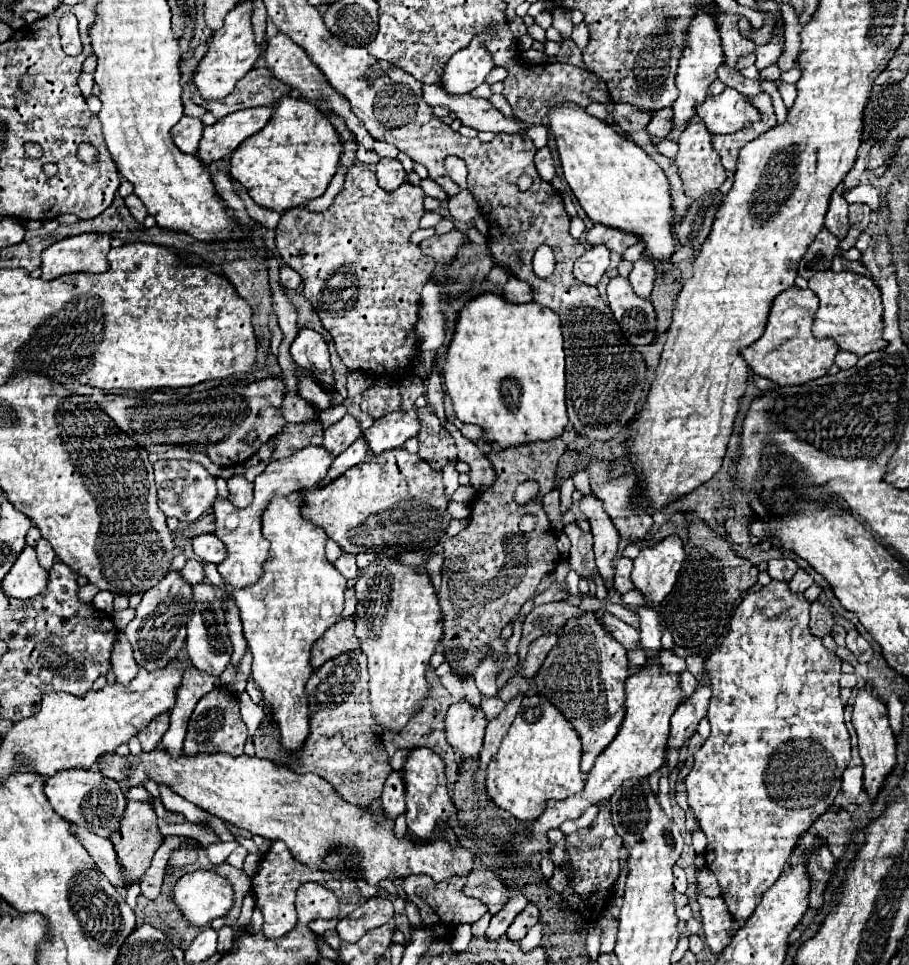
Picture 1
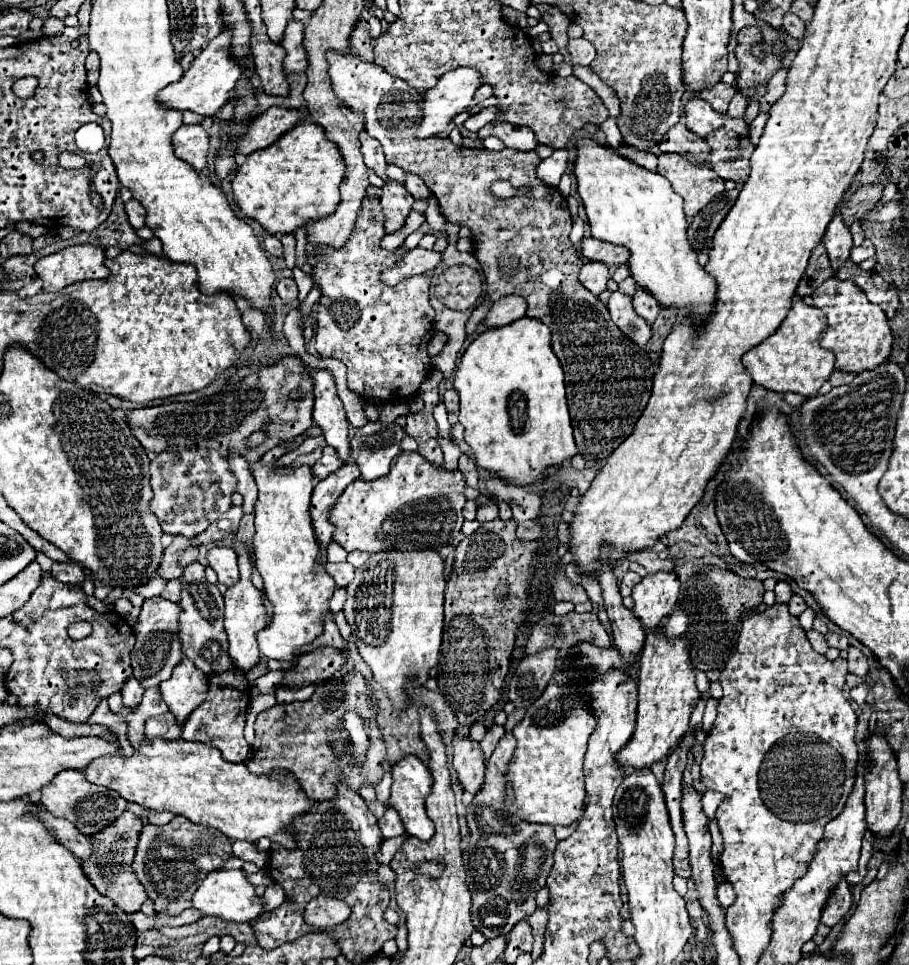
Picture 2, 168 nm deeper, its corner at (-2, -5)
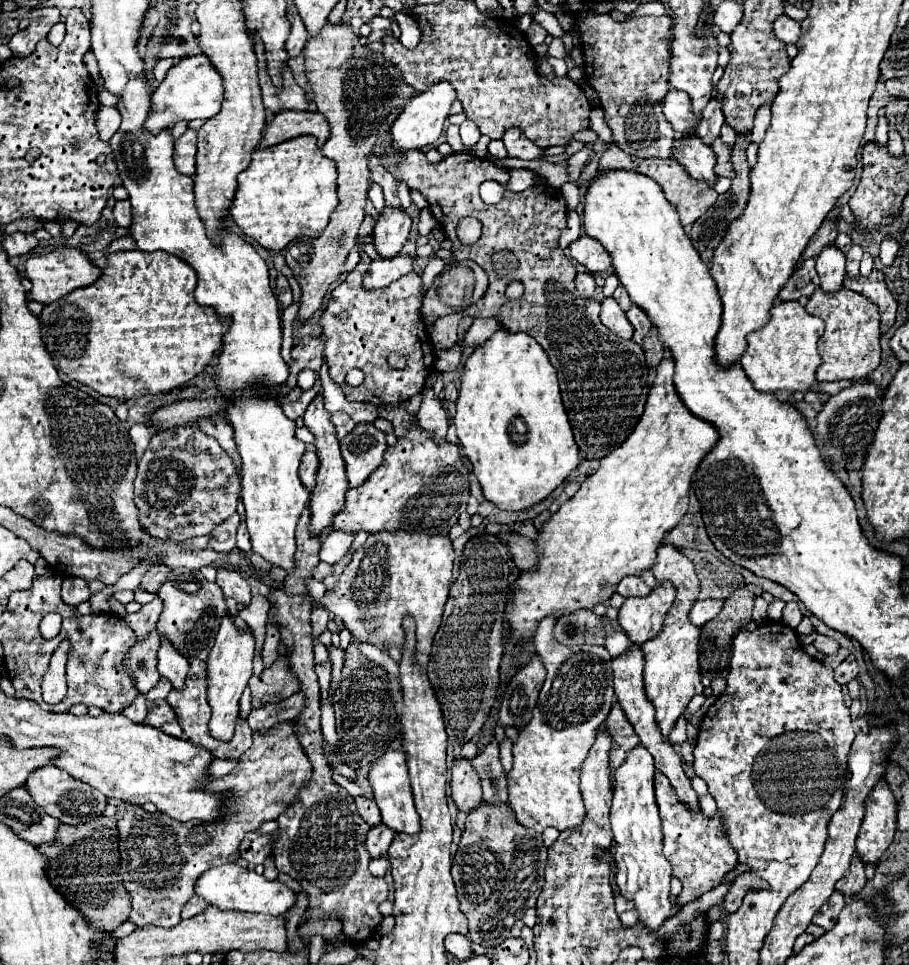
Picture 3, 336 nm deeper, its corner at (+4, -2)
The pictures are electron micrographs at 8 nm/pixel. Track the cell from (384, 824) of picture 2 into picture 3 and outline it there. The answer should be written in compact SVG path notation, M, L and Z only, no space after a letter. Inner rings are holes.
M379 823L379 825L371 827L371 831L367 833L367 841L365 841L365 847L367 847L369 855L379 857L379 855L387 853L393 837L395 837L395 833L385 823Z

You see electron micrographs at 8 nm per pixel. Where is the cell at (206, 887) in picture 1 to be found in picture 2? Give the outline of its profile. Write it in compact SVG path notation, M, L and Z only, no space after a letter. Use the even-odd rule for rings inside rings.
M215 870L207 874L193 894L193 908L201 910L205 916L217 916L233 922L251 922L265 910L265 902L261 896L257 896L255 886L247 880L243 870Z

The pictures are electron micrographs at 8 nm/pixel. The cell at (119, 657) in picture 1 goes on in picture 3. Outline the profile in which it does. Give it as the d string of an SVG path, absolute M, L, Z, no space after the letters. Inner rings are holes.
M139 693L137 697L135 697L135 701L127 707L127 709L123 709L123 713L131 719L131 721L135 721L135 723L143 723L143 719L145 719L145 715L147 715L147 705L145 705L147 701L145 701L145 695L143 693Z

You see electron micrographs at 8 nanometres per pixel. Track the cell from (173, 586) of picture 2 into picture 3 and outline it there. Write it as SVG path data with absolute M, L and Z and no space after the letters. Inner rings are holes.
M155 595L155 599L151 603L143 605L141 611L127 613L123 619L137 633L137 639L143 639L149 631L155 629L155 623L157 623L161 611L163 611L163 601L159 595Z

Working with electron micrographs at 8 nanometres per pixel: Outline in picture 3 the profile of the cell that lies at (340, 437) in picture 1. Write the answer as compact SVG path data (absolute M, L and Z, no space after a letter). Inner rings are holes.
M307 451L301 459L301 467L299 467L299 475L305 483L305 487L309 487L309 491L315 487L317 483L317 471L319 471L319 459L315 451Z

